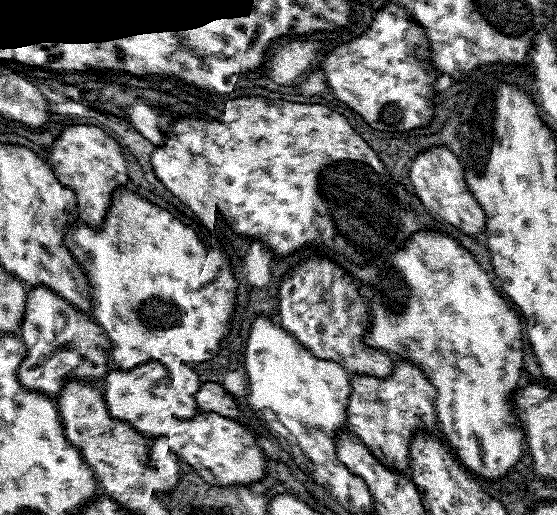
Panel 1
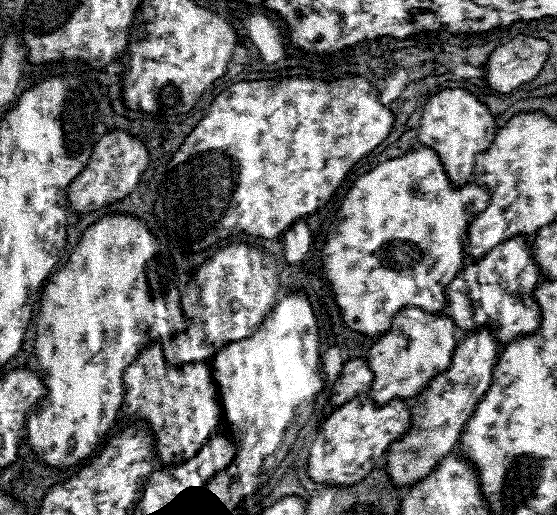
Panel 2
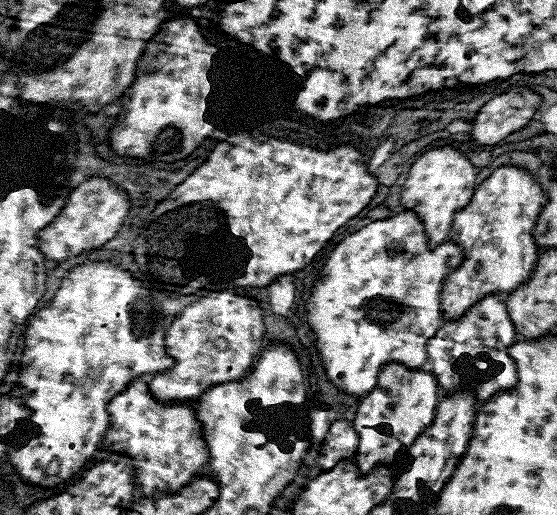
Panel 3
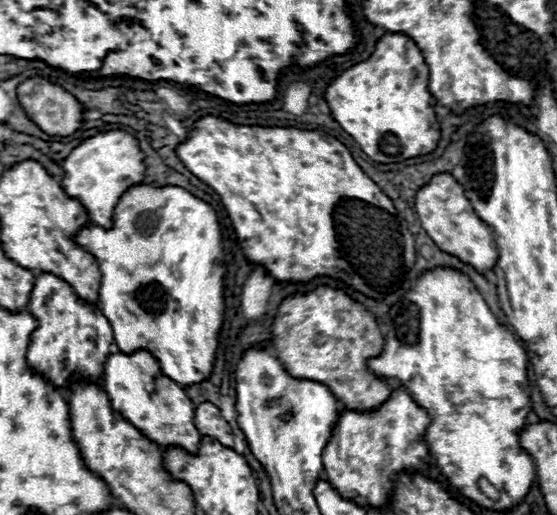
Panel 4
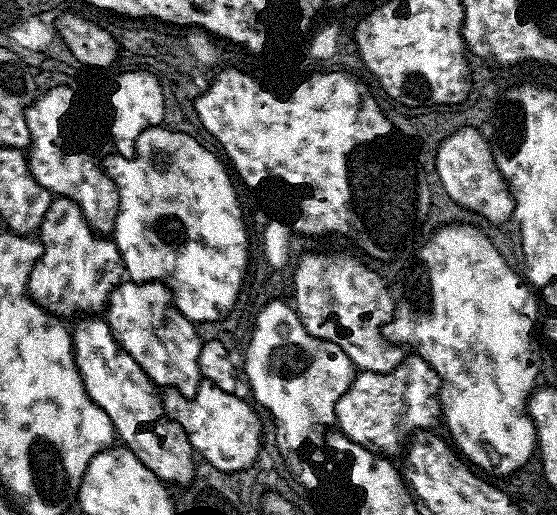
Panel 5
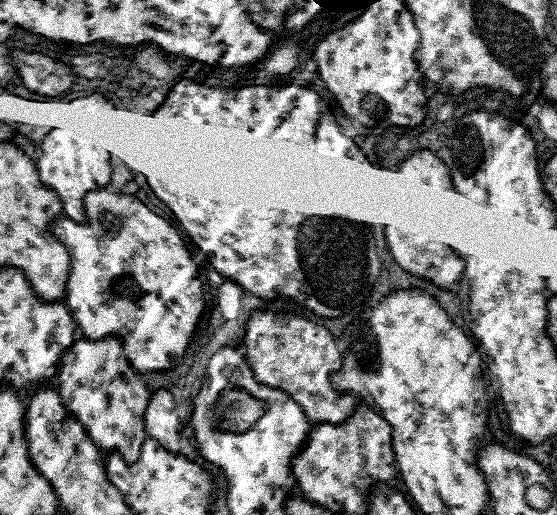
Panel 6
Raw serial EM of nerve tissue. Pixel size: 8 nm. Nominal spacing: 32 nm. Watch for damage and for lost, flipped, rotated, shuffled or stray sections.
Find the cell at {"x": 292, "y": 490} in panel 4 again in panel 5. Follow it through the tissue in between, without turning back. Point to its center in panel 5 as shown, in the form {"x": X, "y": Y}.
{"x": 303, "y": 405}

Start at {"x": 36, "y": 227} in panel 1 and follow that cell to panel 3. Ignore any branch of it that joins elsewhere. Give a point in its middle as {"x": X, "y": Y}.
{"x": 495, "y": 228}

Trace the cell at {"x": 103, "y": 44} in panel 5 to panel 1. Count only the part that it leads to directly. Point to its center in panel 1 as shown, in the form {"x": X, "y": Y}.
{"x": 14, "y": 98}

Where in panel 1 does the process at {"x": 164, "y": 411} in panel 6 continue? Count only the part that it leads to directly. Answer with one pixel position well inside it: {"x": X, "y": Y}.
{"x": 213, "y": 399}

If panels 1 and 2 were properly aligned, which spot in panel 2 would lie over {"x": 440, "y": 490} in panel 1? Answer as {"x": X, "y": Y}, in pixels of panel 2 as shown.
{"x": 122, "y": 477}

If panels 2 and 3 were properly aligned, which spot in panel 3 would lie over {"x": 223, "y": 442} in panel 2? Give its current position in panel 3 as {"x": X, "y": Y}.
{"x": 209, "y": 480}

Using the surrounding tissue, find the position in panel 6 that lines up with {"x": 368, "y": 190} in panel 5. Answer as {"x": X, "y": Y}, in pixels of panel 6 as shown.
{"x": 314, "y": 256}

